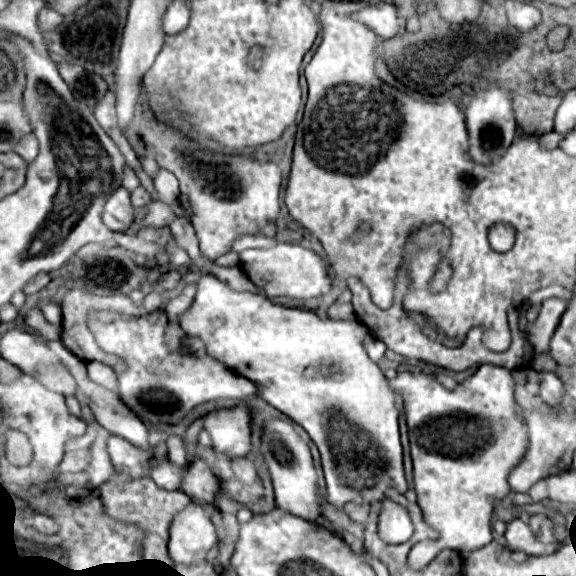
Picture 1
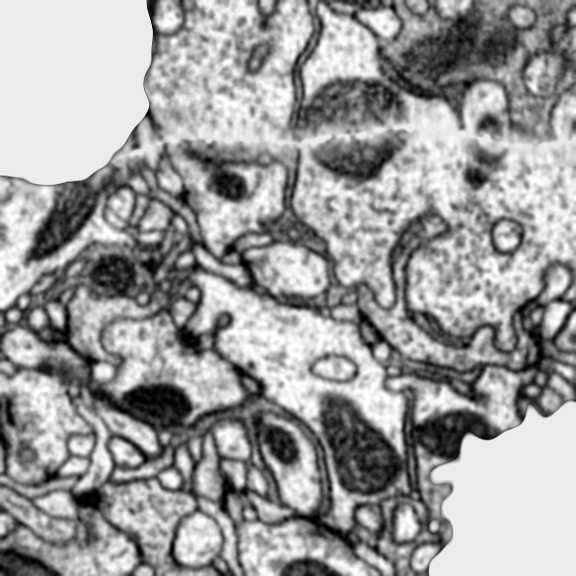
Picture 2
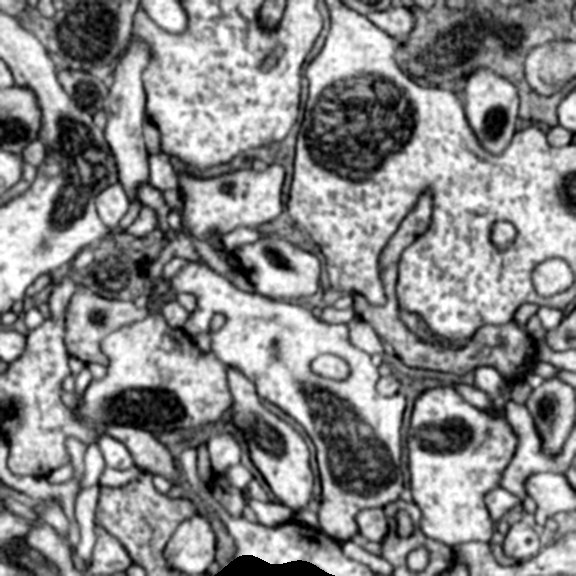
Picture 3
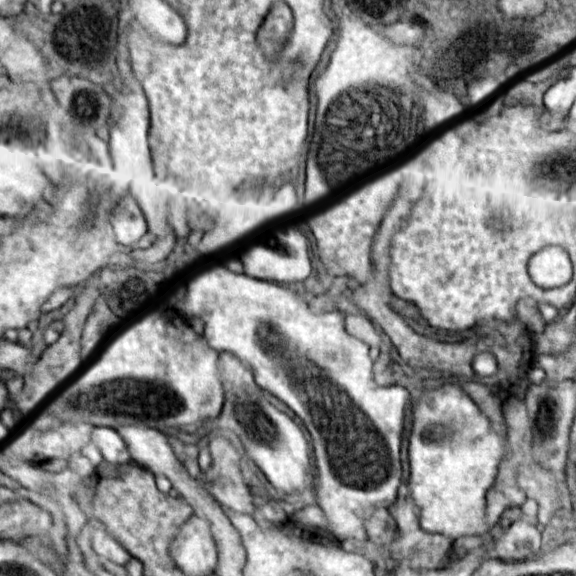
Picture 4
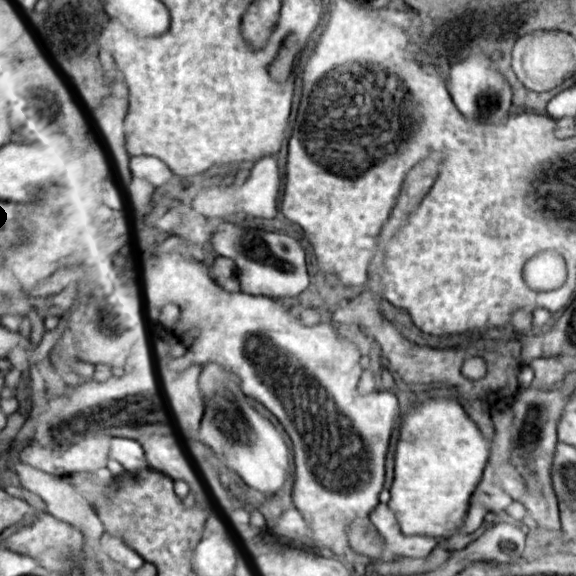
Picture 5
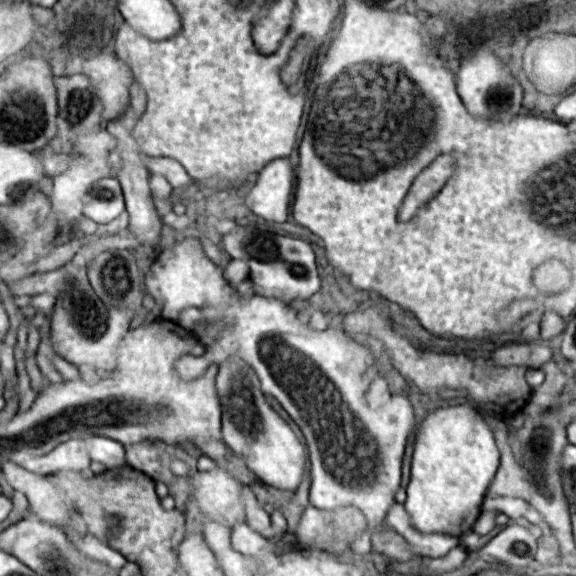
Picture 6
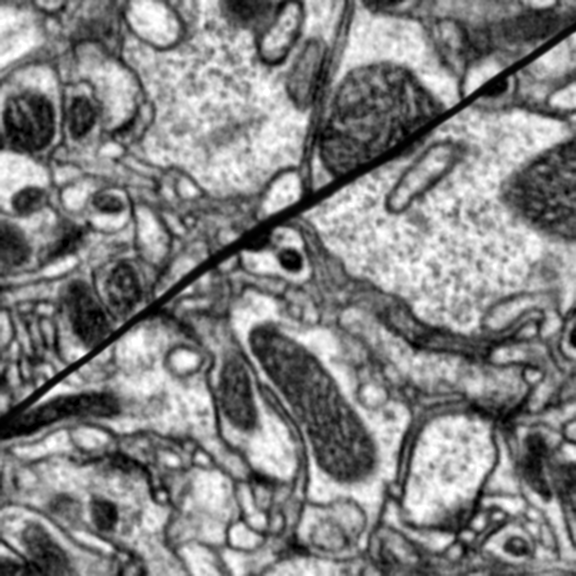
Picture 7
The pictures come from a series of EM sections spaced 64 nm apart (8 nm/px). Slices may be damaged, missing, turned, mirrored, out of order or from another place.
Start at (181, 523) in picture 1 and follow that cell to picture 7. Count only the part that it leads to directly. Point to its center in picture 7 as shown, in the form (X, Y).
(205, 567)

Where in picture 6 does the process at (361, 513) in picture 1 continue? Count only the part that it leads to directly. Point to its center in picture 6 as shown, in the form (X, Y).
(386, 541)

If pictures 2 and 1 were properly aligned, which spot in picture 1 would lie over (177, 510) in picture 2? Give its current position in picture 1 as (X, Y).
(172, 511)

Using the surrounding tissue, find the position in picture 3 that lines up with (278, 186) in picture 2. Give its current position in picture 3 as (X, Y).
(273, 187)

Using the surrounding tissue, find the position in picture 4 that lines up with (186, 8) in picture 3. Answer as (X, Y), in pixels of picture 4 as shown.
(188, 17)

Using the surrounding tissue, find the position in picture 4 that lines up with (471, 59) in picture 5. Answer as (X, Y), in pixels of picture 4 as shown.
(486, 75)

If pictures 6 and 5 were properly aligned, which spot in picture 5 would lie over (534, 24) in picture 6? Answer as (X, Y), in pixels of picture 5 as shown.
(523, 21)

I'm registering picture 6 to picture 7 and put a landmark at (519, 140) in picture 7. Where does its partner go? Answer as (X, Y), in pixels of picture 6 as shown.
(524, 147)

